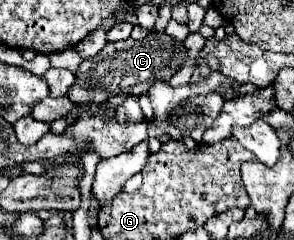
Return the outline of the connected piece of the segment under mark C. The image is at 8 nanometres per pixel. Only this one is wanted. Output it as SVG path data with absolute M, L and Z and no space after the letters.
M150 32L144 40L122 40L108 42L104 50L94 60L84 60L80 72L76 74L76 82L70 88L68 96L78 102L106 102L112 94L146 94L148 88L156 82L168 82L170 76L182 66L186 60L184 44L178 44L174 38L162 32Z

